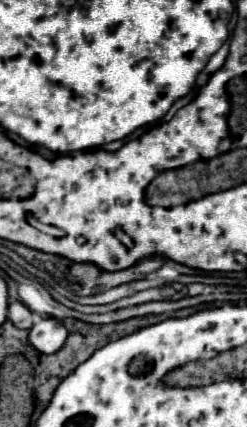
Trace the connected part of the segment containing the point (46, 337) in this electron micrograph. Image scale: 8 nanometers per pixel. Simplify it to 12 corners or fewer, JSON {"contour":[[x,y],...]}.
{"contour":[[38,318],[28,342],[42,354],[54,354],[68,332],[54,318]]}

